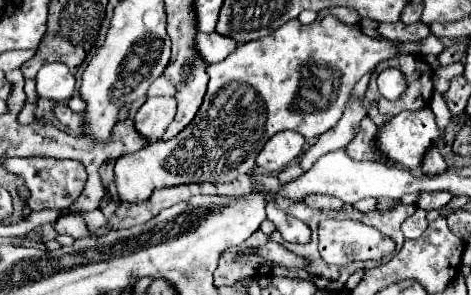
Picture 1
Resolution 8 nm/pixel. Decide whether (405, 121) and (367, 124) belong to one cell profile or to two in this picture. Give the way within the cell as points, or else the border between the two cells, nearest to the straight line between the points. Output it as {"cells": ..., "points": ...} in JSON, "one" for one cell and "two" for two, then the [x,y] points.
{"cells":"two","points":[[379,128],[378,135],[376,136],[377,149],[386,158],[392,159],[398,166]]}

